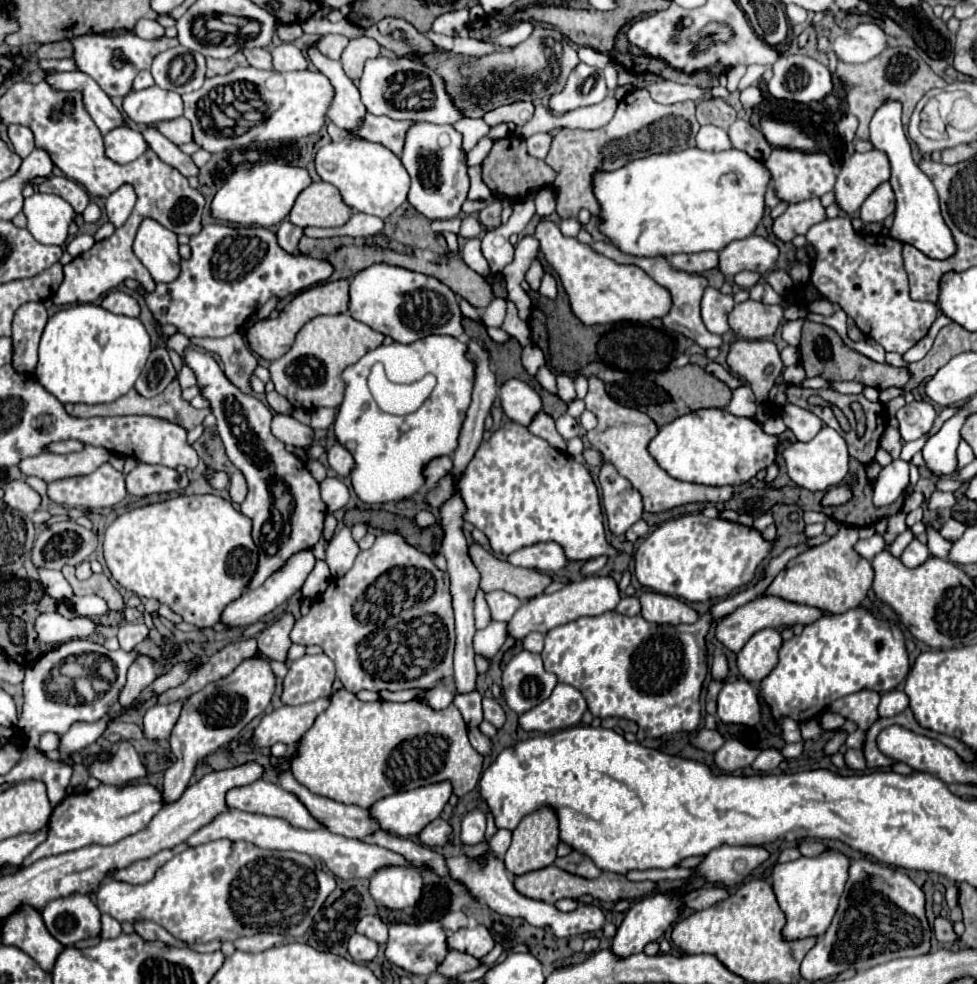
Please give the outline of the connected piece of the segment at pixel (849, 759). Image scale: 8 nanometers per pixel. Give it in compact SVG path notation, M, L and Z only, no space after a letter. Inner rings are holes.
M847 750L845 754L845 762L851 770L865 770L867 764L865 764L865 756L861 750Z

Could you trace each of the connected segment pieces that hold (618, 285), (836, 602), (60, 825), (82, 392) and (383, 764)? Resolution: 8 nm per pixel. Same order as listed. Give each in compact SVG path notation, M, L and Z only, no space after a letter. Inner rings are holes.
M541 220L535 230L535 238L541 242L545 260L559 274L561 284L569 296L573 314L587 326L595 324L615 324L621 320L631 322L651 322L663 318L671 308L669 292L657 286L641 268L637 266L617 266L601 254L593 254L589 244L581 244L575 238L561 234L559 226L551 220Z
M841 526L839 532L829 542L815 546L809 552L803 552L797 558L793 558L787 564L787 568L775 576L775 580L767 588L767 594L779 596L795 604L813 606L829 614L843 614L859 606L873 584L873 568L869 560L861 558L853 550L858 533L858 528Z
M103 784L83 794L69 794L57 808L53 808L47 840L23 860L23 866L31 866L33 862L47 856L79 850L93 842L115 844L121 838L145 828L149 820L161 810L161 806L163 806L163 792L153 784L125 784L125 786Z
M77 304L53 314L39 344L37 382L59 402L105 404L127 394L151 352L151 338L139 318L119 316L99 304Z
M341 688L333 692L331 706L301 738L291 772L315 794L371 808L385 796L441 780L451 780L453 792L463 796L477 788L483 756L471 746L467 724L453 704L447 710L433 710L423 702L361 702Z

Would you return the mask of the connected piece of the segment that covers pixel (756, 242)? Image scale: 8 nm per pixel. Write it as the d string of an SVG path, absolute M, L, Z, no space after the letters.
M749 236L727 244L719 252L719 270L723 276L735 276L743 270L753 270L765 274L775 268L779 250L775 244L761 236Z

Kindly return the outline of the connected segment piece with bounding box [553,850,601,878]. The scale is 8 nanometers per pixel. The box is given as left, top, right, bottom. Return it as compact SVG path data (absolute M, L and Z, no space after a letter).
M571 850L563 858L555 858L553 864L559 866L561 870L565 870L569 874L577 874L581 878L597 878L601 874L601 870L595 866L595 862L577 850Z

